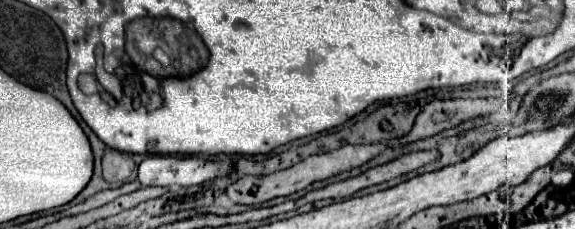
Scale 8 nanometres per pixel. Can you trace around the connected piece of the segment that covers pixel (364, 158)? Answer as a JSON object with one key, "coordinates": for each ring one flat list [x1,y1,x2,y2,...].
{"coordinates":[[370,144,370,146,342,146,338,150,332,150,332,152,326,152,326,154,314,154,314,156,308,156,306,160,286,168,286,170,280,170,280,172,274,172,274,174,266,174,266,176,242,176,240,180,236,180,234,184,230,184,226,188,226,196,236,202,236,204,262,204,262,202,268,202,276,196,288,196,296,190,302,190,306,186,310,186,312,182,318,182,318,180,324,180,324,178,330,178,338,172,344,172,344,170,350,170,350,168,356,168,364,162,368,162,372,156,380,154,382,150,386,148,386,144]]}

